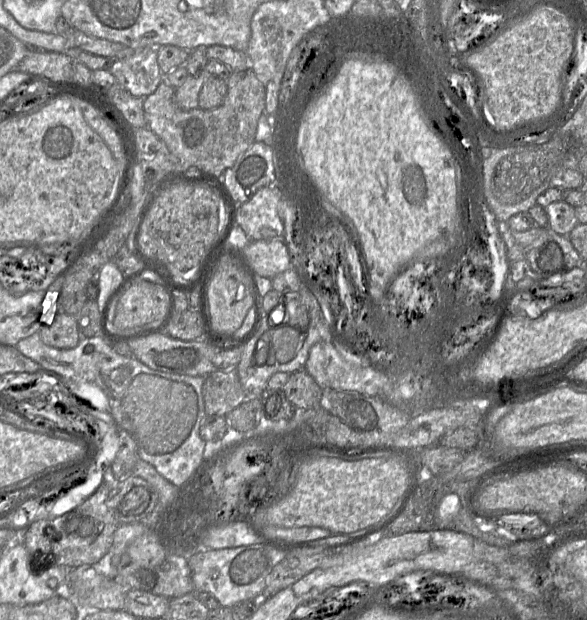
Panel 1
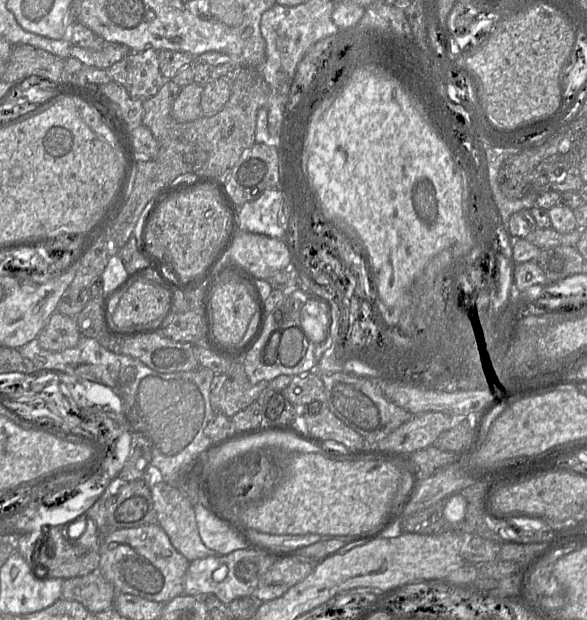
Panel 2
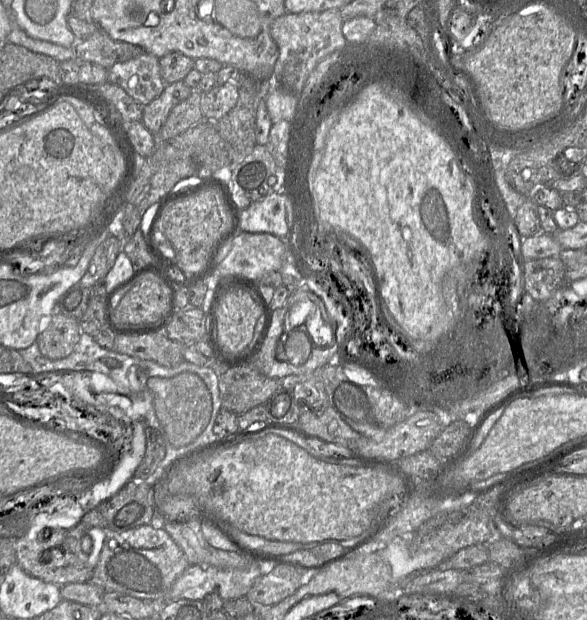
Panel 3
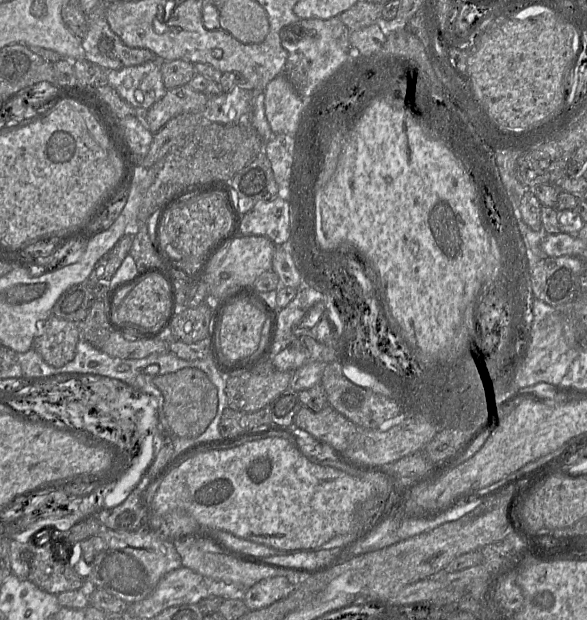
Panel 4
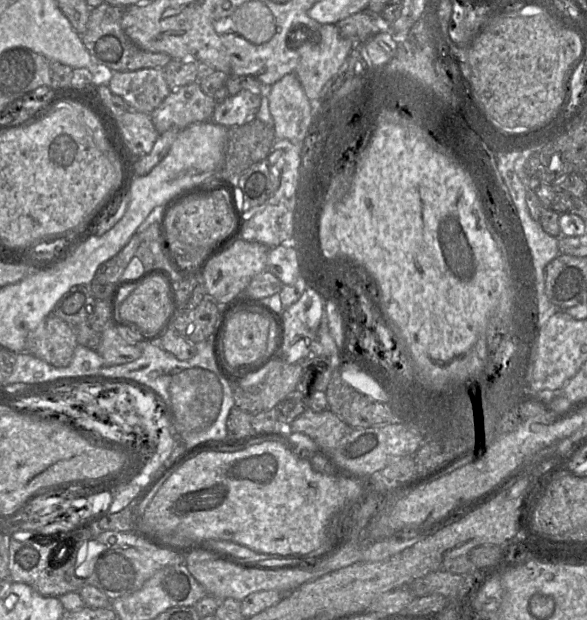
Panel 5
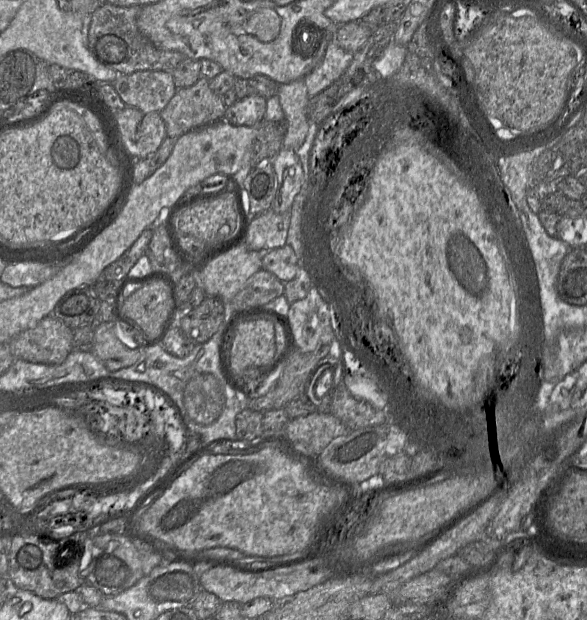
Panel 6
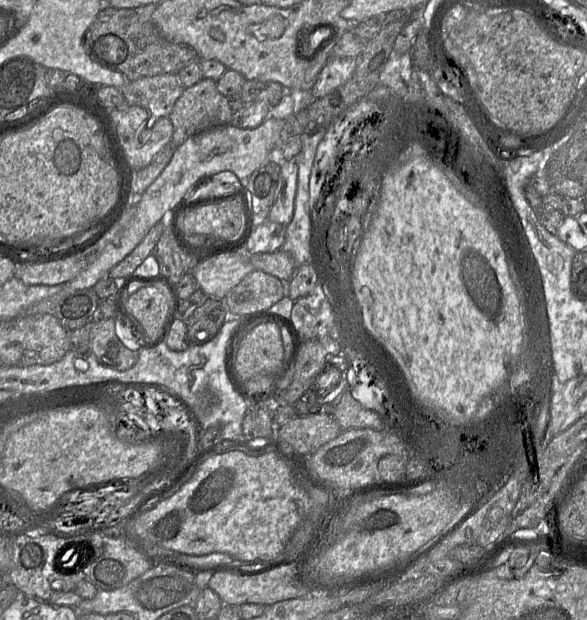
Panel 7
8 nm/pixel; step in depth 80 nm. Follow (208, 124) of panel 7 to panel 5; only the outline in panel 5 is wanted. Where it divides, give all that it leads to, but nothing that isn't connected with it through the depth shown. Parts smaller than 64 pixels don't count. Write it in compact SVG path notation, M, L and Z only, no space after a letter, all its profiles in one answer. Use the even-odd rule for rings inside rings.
M199 82L171 89L169 95L151 113L151 119L159 134L170 128L187 126L212 119L217 105L213 96L206 94Z

